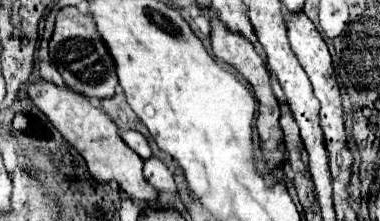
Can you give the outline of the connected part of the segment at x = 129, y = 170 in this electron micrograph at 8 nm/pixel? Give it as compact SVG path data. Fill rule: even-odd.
M51 82L31 84L29 98L51 120L51 124L63 134L63 138L85 158L87 168L97 182L115 180L127 192L131 200L141 200L147 204L157 202L157 190L143 176L143 160L131 148L127 148L127 144L121 140L117 132L115 122L103 110L95 108L89 102L89 98L69 88L59 88Z

